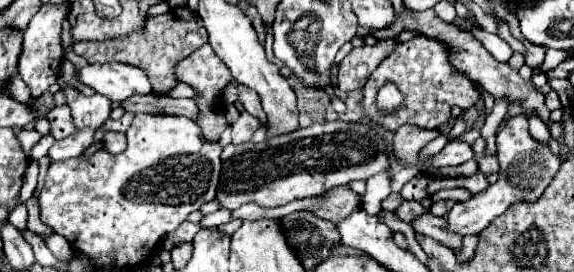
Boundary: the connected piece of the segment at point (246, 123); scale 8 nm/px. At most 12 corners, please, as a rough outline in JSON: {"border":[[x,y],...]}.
{"border":[[241,113],[233,123],[233,143],[245,143],[261,127],[259,119]]}

